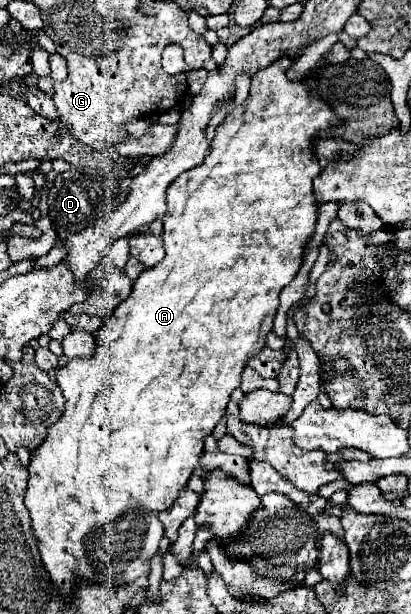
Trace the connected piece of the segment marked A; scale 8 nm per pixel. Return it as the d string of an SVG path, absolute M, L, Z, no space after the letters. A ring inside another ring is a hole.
M282 56L282 60L272 62L268 68L260 70L250 84L250 96L244 104L230 108L226 118L216 128L216 136L212 140L212 150L206 156L204 164L192 170L186 170L168 186L168 212L164 214L164 250L166 256L160 264L146 268L132 286L132 294L116 306L116 310L104 320L102 328L96 332L96 354L92 358L74 358L64 368L58 368L56 382L62 388L66 398L66 410L62 418L48 430L48 436L40 448L32 452L30 458L30 478L24 496L24 504L32 518L32 528L38 538L38 550L42 562L54 582L54 586L62 592L64 598L70 596L78 578L86 578L90 582L100 584L118 584L132 582L138 576L146 576L150 570L150 558L158 552L158 542L164 536L164 526L158 520L158 514L168 510L176 500L178 492L188 484L192 472L198 466L198 460L204 450L204 436L212 434L214 426L226 412L226 404L234 388L240 386L240 372L246 368L246 360L256 356L266 346L266 336L272 330L276 310L280 306L280 292L288 286L298 274L304 262L304 250L308 240L314 236L318 204L312 190L312 180L320 174L320 164L316 154L312 154L312 146L318 138L320 130L328 130L340 126L342 120L334 114L334 110L316 94L312 86L304 80L290 80L286 76L288 68L294 64L292 58Z

